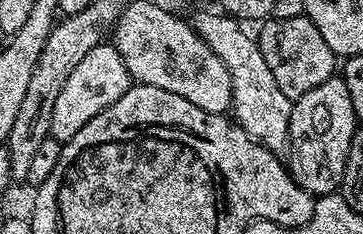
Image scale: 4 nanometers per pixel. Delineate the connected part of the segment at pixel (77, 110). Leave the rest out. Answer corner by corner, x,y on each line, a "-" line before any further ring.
102,43
94,47
94,51
83,57
78,67
74,67
70,79
66,79
66,87
62,87
58,99
54,99
51,136
61,143
74,139
74,135
78,135
78,131
82,131
82,127
86,127
86,123
94,119
94,115
106,111
110,103
118,103
118,99
122,99
122,95
126,95
133,84
132,77
126,71
126,63
122,63
122,55
118,55
115,44

